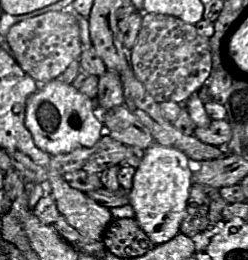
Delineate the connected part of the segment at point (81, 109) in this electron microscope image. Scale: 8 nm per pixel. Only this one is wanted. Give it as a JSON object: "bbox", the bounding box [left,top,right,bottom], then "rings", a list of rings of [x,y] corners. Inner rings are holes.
{"bbox":[25,79,104,156],"rings":[[[56,79],[41,84],[27,99],[25,126],[32,134],[35,145],[50,156],[92,147],[104,134],[104,125],[94,114],[93,100],[80,93],[72,84],[65,84]]]}

